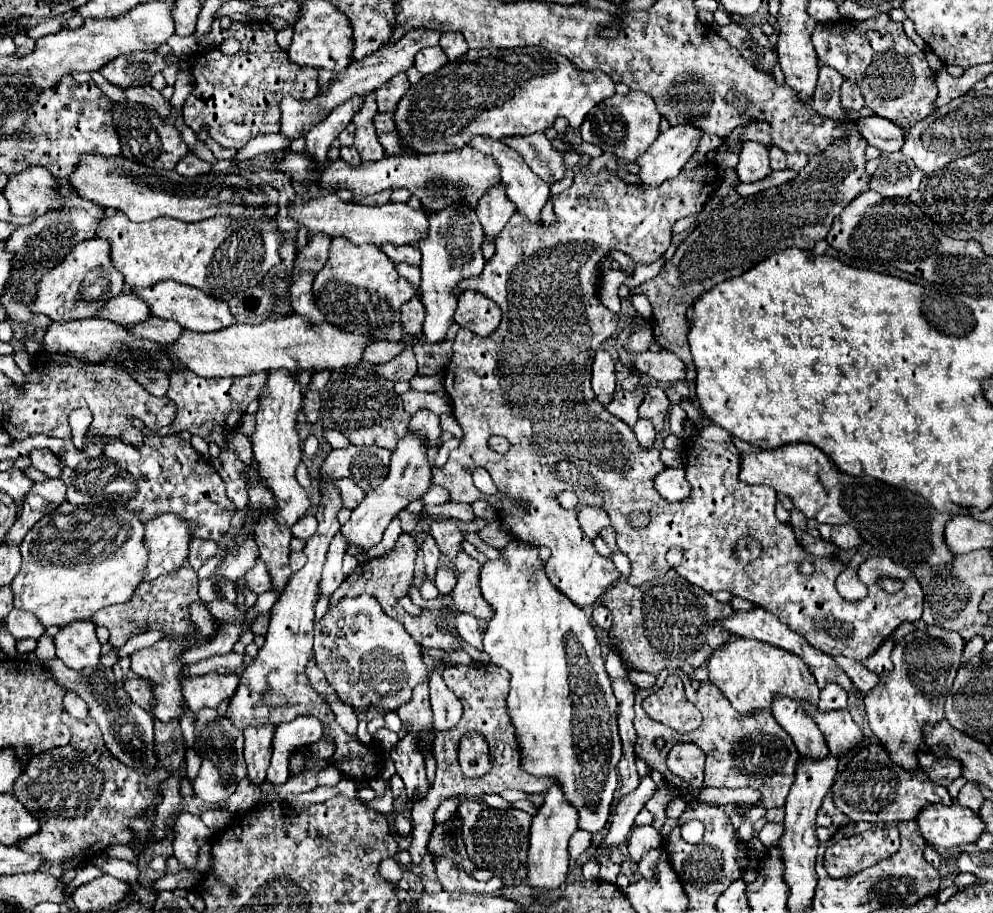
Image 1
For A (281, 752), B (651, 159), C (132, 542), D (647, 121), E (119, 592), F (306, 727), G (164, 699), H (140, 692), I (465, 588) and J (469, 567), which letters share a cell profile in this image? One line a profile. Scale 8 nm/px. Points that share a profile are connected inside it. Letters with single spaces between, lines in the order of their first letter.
A F
B
C E
D
G
H
I J

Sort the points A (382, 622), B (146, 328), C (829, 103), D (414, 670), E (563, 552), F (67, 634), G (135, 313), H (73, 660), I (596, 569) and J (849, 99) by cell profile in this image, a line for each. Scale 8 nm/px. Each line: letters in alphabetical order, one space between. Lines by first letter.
A D
B
C
E I
F H
G
J

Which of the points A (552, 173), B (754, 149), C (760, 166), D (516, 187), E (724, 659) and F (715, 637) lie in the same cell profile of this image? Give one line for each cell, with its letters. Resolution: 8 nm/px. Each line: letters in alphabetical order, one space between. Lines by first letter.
A
B C
D
E
F

